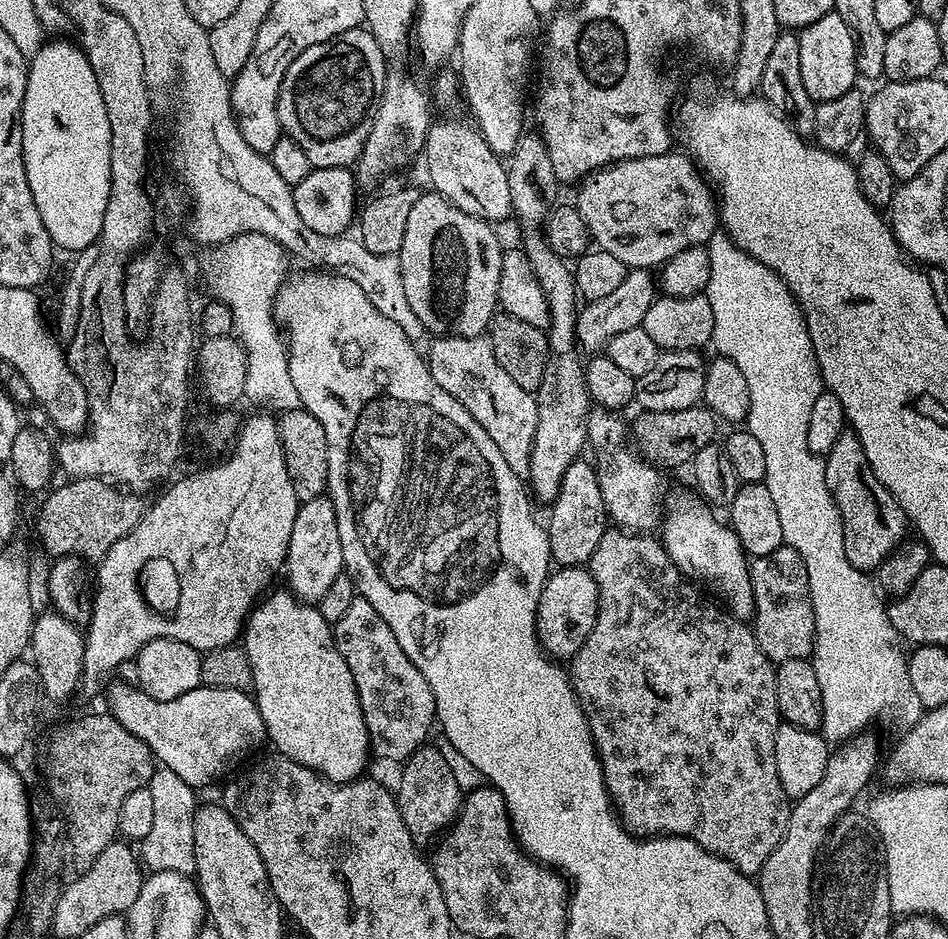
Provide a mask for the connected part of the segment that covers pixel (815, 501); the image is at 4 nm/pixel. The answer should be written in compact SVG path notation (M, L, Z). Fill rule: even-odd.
M723 230L716 231L715 234L708 239L706 247L710 258L710 278L706 295L710 302L710 310L714 310L714 334L712 335L712 344L714 348L717 348L715 351L721 356L730 358L730 362L734 362L734 366L738 366L738 370L742 370L742 374L746 378L746 386L750 390L750 410L748 411L748 419L746 421L746 431L750 434L754 434L754 438L758 438L758 443L762 446L762 450L766 454L766 474L762 482L766 486L766 490L770 490L774 506L778 509L778 519L780 525L782 525L782 538L784 539L785 545L794 550L798 550L798 554L802 554L802 562L806 562L806 578L810 582L810 600L814 606L816 626L816 645L814 646L810 659L814 666L814 674L818 674L818 688L822 690L822 702L824 706L822 735L824 739L829 742L847 742L859 737L861 733L863 733L860 731L862 731L863 728L870 727L875 720L893 720L896 724L904 724L903 726L916 724L920 721L920 717L924 715L926 710L918 702L918 694L914 694L914 686L910 686L906 641L904 637L898 634L898 630L894 630L894 622L890 622L885 601L880 601L880 599L882 599L882 593L879 587L874 583L873 577L869 575L865 569L855 568L850 562L850 558L846 558L846 542L844 541L844 531L842 530L842 518L838 514L838 506L826 486L825 457L814 454L810 450L810 446L806 446L806 425L810 422L810 409L814 406L815 400L817 400L826 389L824 387L824 379L820 373L820 367L816 361L816 355L814 354L814 346L810 342L810 334L808 333L806 322L804 321L804 312L800 309L800 303L796 301L796 295L788 289L788 283L774 270L770 270L765 264L758 262L753 256L743 252L743 250L728 237L727 232Z

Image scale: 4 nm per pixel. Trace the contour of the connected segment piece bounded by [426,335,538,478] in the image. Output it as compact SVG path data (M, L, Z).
M487 335L437 336L431 342L433 344L429 346L428 352L426 348L426 359L430 374L434 374L434 382L438 382L438 386L442 386L446 394L458 398L458 402L462 402L466 410L470 410L474 422L478 422L478 426L482 426L482 430L486 430L486 434L494 438L494 446L502 450L502 458L506 458L510 470L514 470L514 474L518 477L527 477L534 446L534 434L538 430L538 406L535 395L518 386L518 382L514 382L514 378L510 378L510 374L502 370L494 354L492 341Z

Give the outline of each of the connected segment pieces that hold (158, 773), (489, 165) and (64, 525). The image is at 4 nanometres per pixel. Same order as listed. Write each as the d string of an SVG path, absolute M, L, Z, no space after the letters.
M163 766L153 771L148 789L154 802L154 823L150 834L146 834L138 848L143 867L152 872L177 872L183 876L192 876L196 870L194 818L198 807L197 789L191 788L174 771Z
M437 119L428 128L422 160L428 163L431 187L458 206L458 210L479 220L497 222L511 217L512 199L505 161L490 150L479 128L465 120Z
M98 476L72 478L64 483L68 484L53 487L43 497L44 505L36 516L40 544L52 558L78 556L85 562L99 562L118 538L134 530L138 519L136 500L128 493L131 491L121 490L115 483Z

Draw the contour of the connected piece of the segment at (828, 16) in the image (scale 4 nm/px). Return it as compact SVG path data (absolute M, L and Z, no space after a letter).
M835 10L822 14L818 22L810 22L810 26L799 29L798 35L802 83L806 86L806 94L810 94L812 100L819 102L830 98L842 98L842 94L857 87L856 39L852 36L850 26L842 22Z

